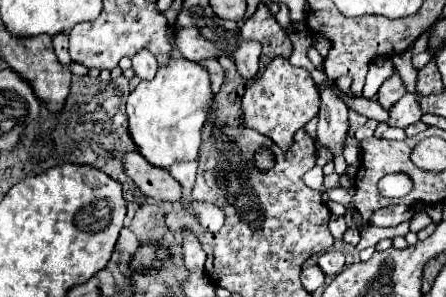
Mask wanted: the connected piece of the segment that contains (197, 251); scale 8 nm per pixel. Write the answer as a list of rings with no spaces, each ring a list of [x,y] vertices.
[[[185,228],[185,236],[183,236],[183,258],[185,258],[185,266],[187,270],[203,270],[205,266],[205,254],[203,248],[199,246],[197,238]]]

